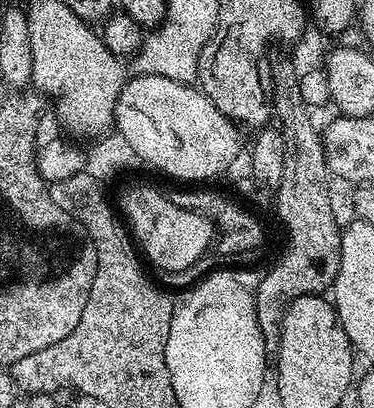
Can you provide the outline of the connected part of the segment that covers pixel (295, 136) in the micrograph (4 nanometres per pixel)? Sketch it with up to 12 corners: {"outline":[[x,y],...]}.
{"outline":[[276,60],[288,246],[256,293],[269,350],[290,303],[331,290],[341,222],[322,133]]}

